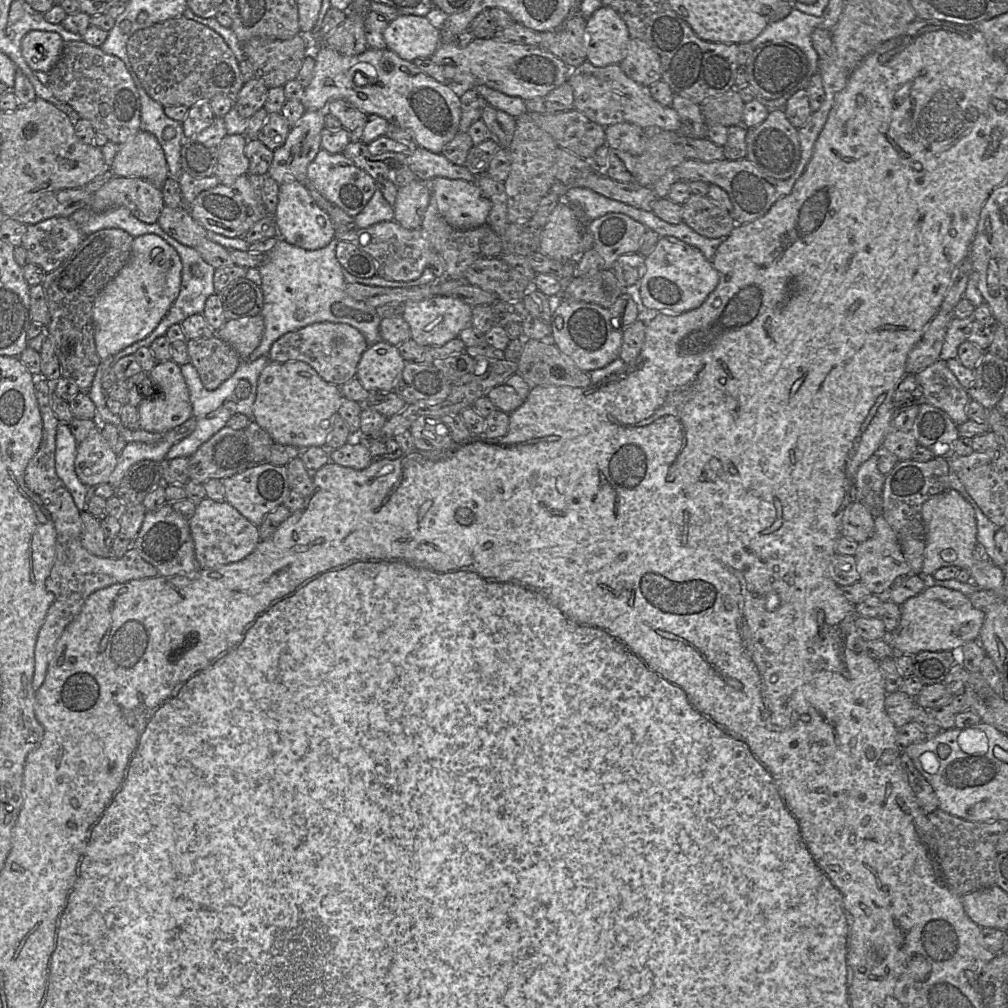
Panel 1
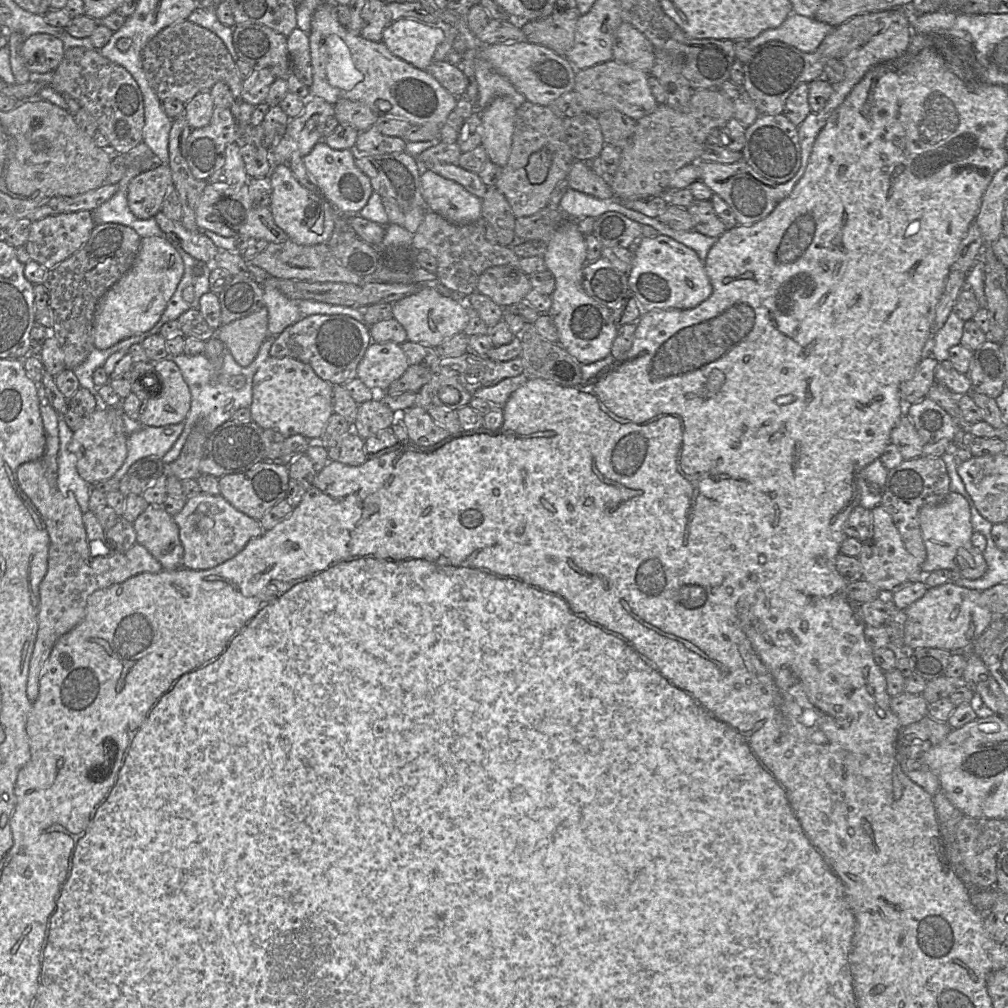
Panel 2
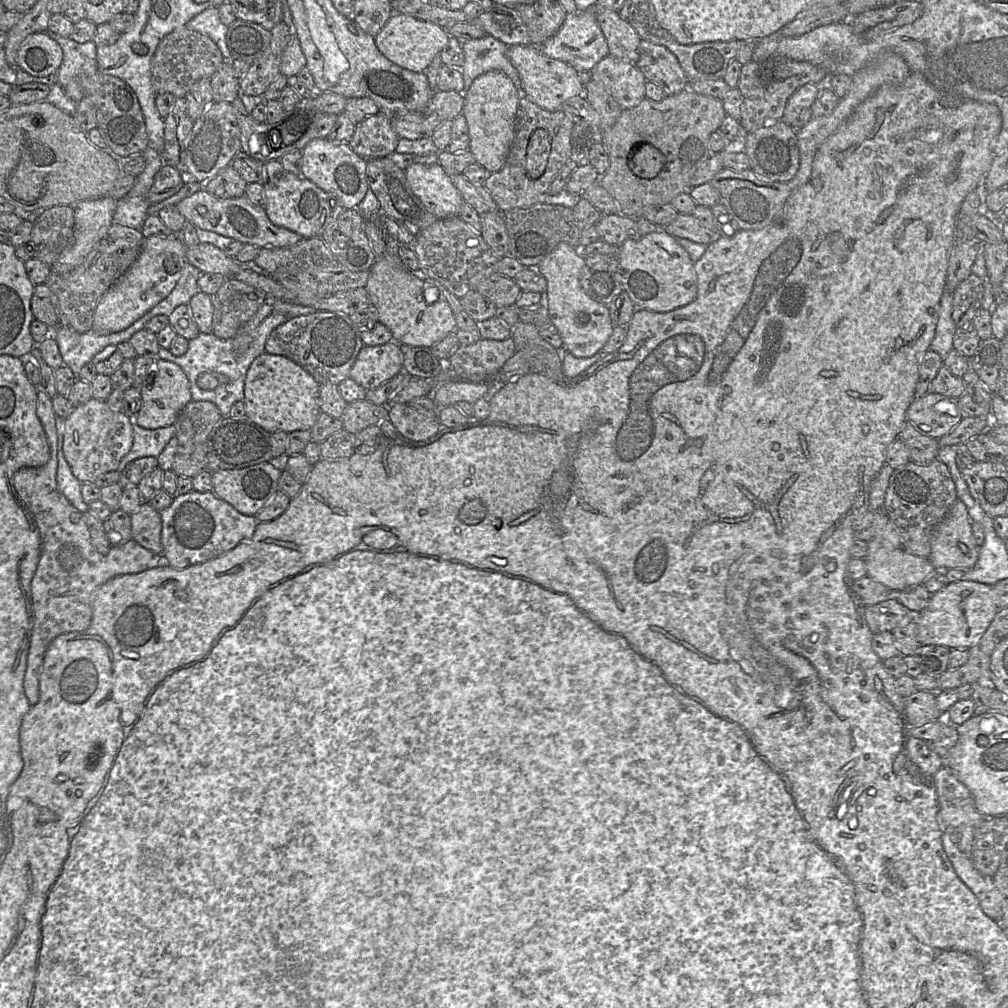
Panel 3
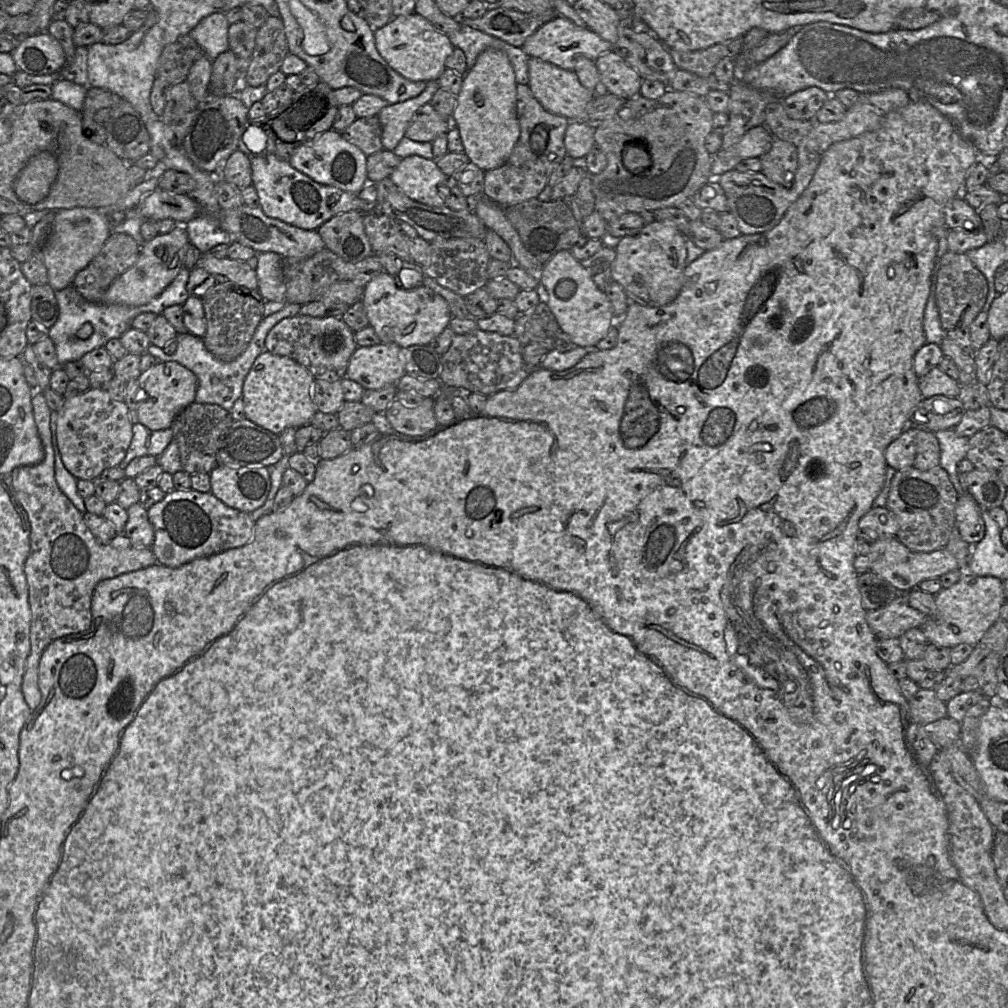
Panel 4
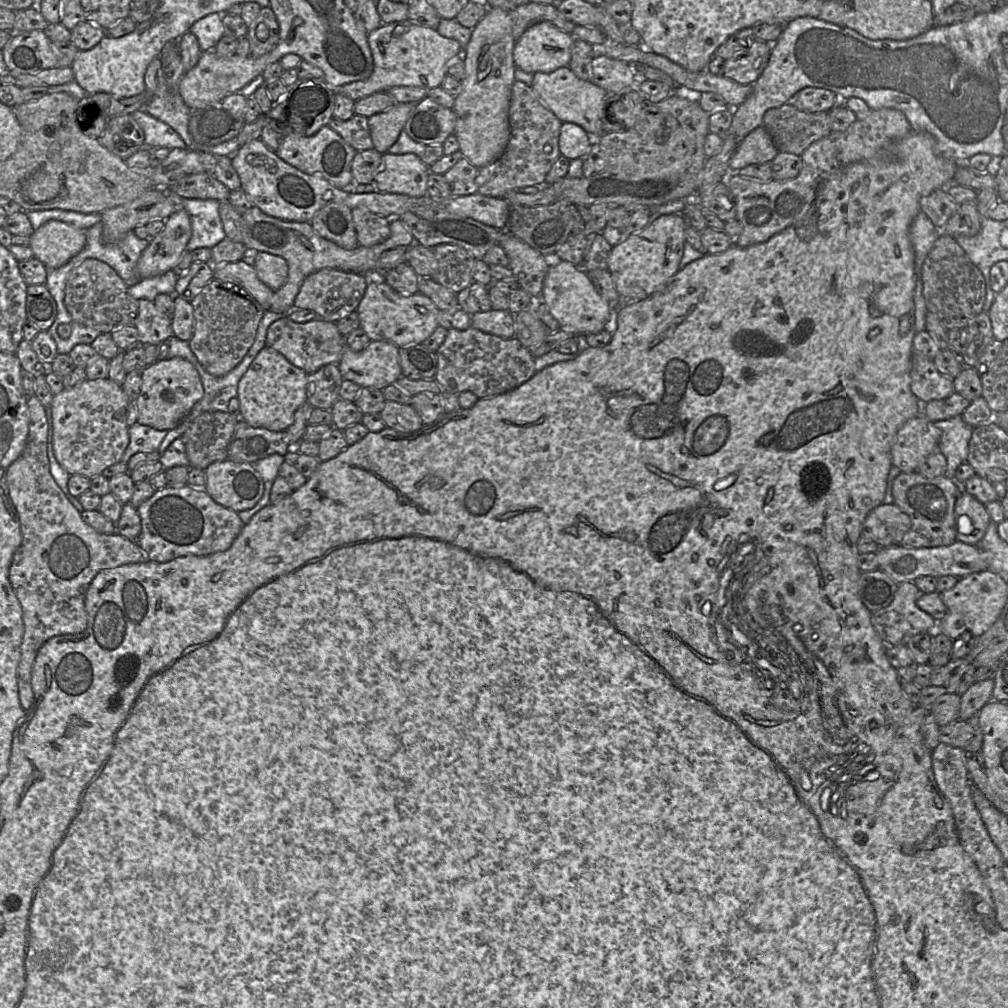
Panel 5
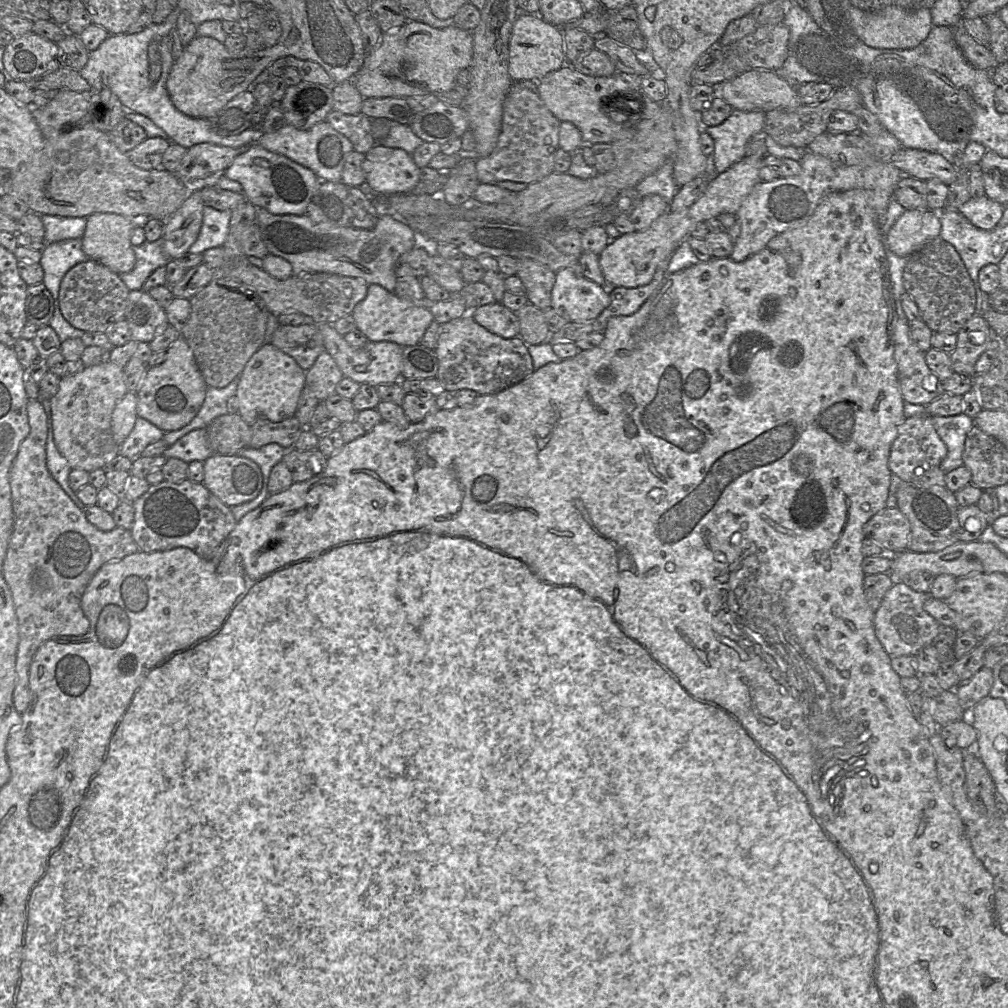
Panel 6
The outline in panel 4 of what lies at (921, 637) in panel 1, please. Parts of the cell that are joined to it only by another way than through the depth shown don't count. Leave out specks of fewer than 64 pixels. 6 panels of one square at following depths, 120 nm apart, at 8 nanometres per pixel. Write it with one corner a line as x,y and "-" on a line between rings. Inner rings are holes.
964,571
957,583
935,595
936,612
927,617
921,629
928,642
938,646
954,648
963,643
974,646
996,622
1006,601
1003,581

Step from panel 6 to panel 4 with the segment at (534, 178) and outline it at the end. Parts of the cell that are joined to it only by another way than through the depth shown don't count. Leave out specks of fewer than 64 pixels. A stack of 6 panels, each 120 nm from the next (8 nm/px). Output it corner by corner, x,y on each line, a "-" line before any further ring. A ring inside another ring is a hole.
516,82
516,93
519,139
505,164
484,172
481,194
501,207
536,199
547,186
552,172
567,155
564,136
570,120
546,111
533,96
528,84

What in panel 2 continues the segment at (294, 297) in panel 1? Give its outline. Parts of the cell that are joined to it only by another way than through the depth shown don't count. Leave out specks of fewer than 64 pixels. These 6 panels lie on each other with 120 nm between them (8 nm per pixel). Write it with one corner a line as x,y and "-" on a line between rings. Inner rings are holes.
263,287
262,304
268,310
268,336
276,337
285,328
314,314
348,315
361,320
357,307
313,300
290,299
275,287

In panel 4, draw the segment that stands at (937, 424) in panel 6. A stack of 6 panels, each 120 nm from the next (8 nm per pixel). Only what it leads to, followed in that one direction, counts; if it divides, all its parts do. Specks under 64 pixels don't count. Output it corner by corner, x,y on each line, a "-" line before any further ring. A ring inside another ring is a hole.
954,429
939,430
935,436
940,445
940,466
947,471
956,492
960,496
965,493
961,486
957,465
966,458
969,438
958,436

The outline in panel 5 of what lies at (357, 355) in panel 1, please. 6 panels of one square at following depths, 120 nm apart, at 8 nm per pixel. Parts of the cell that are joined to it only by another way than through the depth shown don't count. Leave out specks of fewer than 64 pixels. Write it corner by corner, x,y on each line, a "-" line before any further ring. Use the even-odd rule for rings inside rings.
283,317
269,326
266,346
280,352
290,363
309,375
327,364
338,365
346,347
346,342
335,322
312,320
297,323
288,317

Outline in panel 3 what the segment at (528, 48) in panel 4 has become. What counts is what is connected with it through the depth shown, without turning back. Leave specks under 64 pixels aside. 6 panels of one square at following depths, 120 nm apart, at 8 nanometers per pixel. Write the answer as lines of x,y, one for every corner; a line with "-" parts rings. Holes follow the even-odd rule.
593,7
584,12
567,13
558,32
538,47
546,56
569,64
582,76
587,76
602,59
609,55
608,44

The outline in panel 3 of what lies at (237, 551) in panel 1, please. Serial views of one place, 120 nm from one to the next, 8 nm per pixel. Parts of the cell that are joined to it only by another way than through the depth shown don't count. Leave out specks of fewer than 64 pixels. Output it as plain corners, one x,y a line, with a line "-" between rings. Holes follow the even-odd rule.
192,490
174,496
172,504
160,511
163,562
176,569
184,569
219,557
240,542
250,539
258,525
255,516
238,512
214,492

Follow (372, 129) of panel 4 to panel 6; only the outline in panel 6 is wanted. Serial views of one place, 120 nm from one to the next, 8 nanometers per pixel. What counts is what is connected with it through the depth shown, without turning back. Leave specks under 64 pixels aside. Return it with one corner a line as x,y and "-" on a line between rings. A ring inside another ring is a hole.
332,110
326,122
347,137
357,152
365,154
376,144
371,131
371,119
363,113
349,115

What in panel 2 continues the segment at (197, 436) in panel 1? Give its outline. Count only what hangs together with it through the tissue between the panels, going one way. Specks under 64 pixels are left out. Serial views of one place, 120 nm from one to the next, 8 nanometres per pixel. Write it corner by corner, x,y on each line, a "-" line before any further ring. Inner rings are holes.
268,336
261,344
254,360
246,367
240,366
225,346
223,355
217,359
209,359
203,354
194,356
188,356
184,353
176,356
168,355
166,359
171,359
176,363
181,371
184,381
189,387
191,404
184,421
185,426
182,433
169,451
161,458
164,464
169,464
178,458
188,435
194,427
202,427
209,437
217,427
231,420
235,411
240,408
250,407
252,402
253,376
259,366
269,357
269,350
274,339
275,337
-
220,374
228,374
231,376
242,375
245,378
245,384
238,390
229,385
223,385
218,382
218,376

